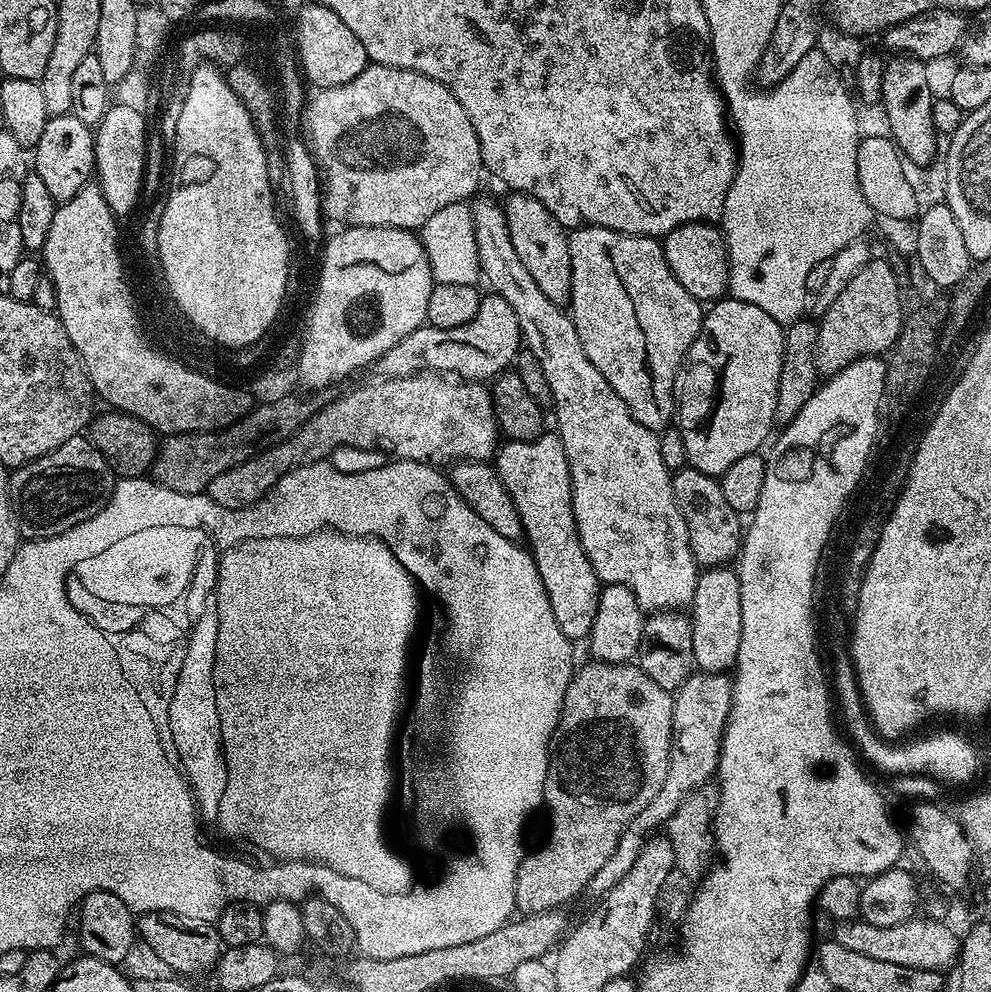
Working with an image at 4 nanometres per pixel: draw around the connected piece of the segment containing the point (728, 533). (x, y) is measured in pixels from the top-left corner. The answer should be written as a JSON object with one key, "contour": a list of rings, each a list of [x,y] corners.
{"contour":[[[685,466],[673,473],[672,489],[683,510],[691,550],[697,563],[705,568],[719,567],[733,561],[742,547],[744,526],[741,515],[727,502],[719,479],[702,474],[694,467]]]}

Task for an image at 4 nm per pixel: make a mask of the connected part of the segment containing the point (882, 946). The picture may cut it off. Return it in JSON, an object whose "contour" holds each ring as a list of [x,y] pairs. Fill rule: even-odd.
{"contour":[[[857,918],[851,922],[837,923],[834,939],[846,946],[846,950],[854,950],[854,954],[866,954],[866,958],[874,958],[878,962],[894,962],[894,966],[943,973],[944,968],[957,963],[962,951],[959,938],[946,925],[944,920],[913,918],[898,922],[898,926],[874,926],[867,924],[863,918]]]}

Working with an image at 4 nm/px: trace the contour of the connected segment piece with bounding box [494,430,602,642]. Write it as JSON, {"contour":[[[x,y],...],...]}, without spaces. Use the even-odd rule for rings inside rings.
{"contour":[[[548,430],[537,440],[505,439],[497,447],[494,467],[502,478],[510,498],[514,498],[514,506],[518,506],[518,514],[524,523],[524,536],[529,540],[527,543],[537,565],[542,566],[544,589],[548,592],[548,601],[556,621],[569,640],[579,642],[583,636],[585,639],[591,633],[593,622],[596,621],[602,581],[596,576],[596,567],[592,564],[588,551],[582,546],[576,529],[576,514],[572,509],[570,466],[559,435],[555,431]]]}

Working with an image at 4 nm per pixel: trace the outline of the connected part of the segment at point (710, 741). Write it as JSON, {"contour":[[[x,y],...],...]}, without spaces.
{"contour":[[[697,671],[685,684],[680,685],[672,701],[672,761],[668,767],[666,782],[662,782],[662,790],[658,790],[658,794],[654,794],[654,798],[650,798],[650,806],[646,806],[646,810],[642,810],[642,814],[638,814],[632,819],[630,826],[627,827],[618,842],[618,846],[614,846],[614,854],[610,854],[610,859],[603,864],[602,870],[598,870],[598,874],[594,874],[594,878],[589,882],[587,891],[592,892],[594,901],[604,900],[608,892],[614,890],[627,871],[634,866],[634,862],[638,860],[638,854],[641,854],[652,837],[657,835],[671,820],[672,815],[678,810],[678,806],[682,806],[682,802],[687,800],[693,792],[703,789],[705,787],[703,784],[711,776],[713,779],[717,775],[720,767],[720,747],[724,741],[724,727],[732,709],[732,685],[733,681],[723,672],[702,671]]]}

